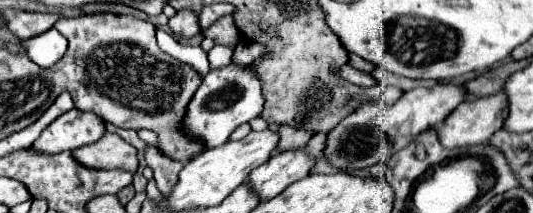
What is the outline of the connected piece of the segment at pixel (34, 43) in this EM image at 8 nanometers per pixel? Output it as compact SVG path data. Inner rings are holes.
M49 29L31 39L21 39L19 43L25 49L27 57L39 67L55 65L67 51L67 39L57 29Z

